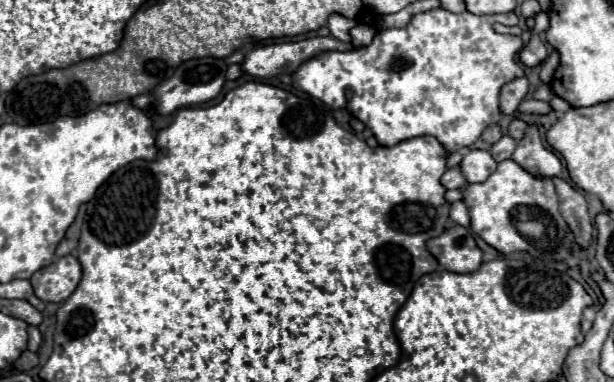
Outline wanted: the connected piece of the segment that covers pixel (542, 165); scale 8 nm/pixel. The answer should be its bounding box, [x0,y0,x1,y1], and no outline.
[512,124,562,178]

